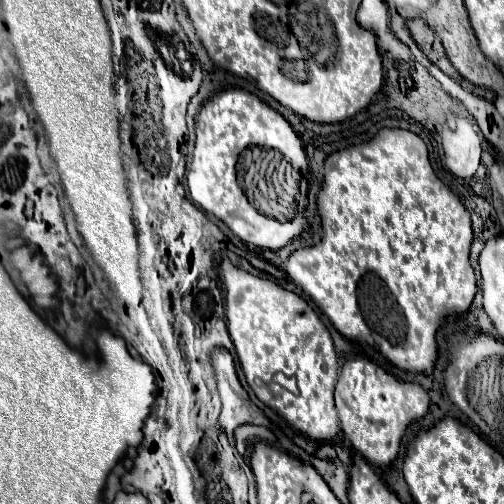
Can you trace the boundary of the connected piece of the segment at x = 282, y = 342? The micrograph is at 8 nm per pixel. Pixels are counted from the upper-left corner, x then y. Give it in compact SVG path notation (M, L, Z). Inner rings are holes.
M228 258L220 262L220 276L226 288L226 326L254 394L302 434L314 440L334 438L340 430L334 406L338 356L328 328L304 298L266 278L252 276ZM278 372L298 378L300 396L290 396L274 382Z

